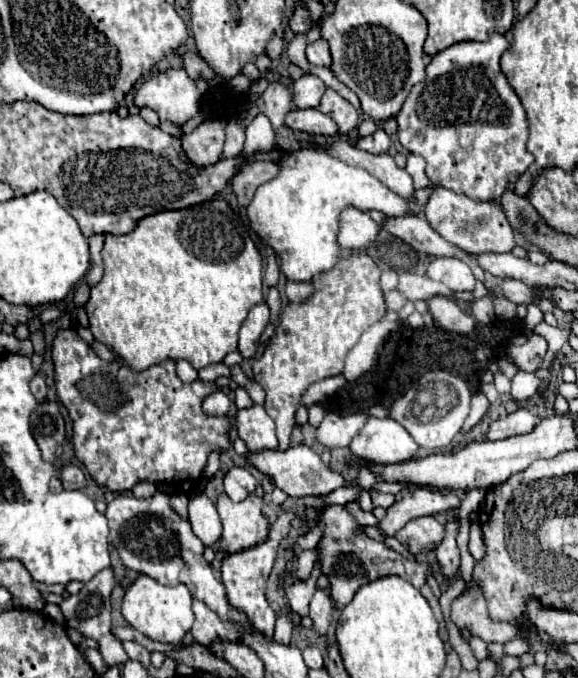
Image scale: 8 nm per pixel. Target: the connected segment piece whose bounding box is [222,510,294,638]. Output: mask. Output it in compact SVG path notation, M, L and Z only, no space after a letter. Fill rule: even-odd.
M280 510L278 512L278 518L276 522L272 524L272 530L270 530L270 536L264 544L258 544L258 546L252 546L248 550L242 550L238 554L230 554L224 558L222 562L222 584L228 592L228 600L232 606L244 610L248 614L248 618L252 620L252 624L264 632L266 636L272 638L274 634L274 622L276 622L276 614L274 610L268 606L266 602L266 596L264 596L264 590L266 590L266 580L270 576L270 570L274 566L274 560L276 560L276 554L278 554L278 548L282 544L282 540L288 536L290 532L290 526L292 526L292 520L294 520L294 514L288 512L288 510Z

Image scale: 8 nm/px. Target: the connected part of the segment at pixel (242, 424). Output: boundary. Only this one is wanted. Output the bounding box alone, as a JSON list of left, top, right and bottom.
[236,404,278,452]

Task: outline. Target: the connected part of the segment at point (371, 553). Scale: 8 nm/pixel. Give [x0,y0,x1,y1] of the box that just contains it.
[302,504,430,610]

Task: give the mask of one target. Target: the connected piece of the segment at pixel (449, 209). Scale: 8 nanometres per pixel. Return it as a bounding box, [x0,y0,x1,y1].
[424,186,514,254]

